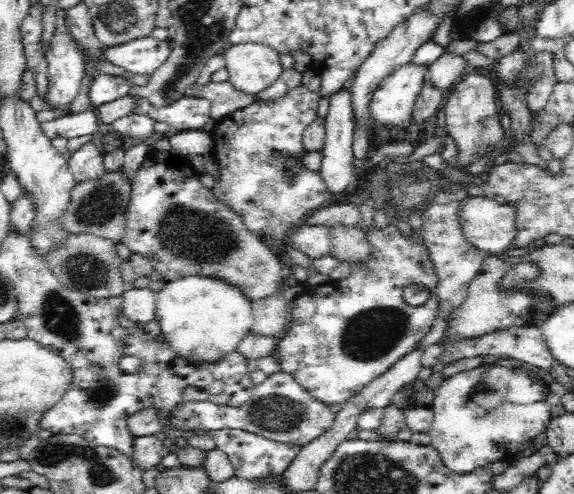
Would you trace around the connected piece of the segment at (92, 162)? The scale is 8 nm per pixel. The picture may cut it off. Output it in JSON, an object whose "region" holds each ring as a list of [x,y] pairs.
{"region":[[[98,139],[86,142],[77,151],[71,153],[67,162],[76,179],[75,183],[100,180],[105,173],[104,154]]]}

